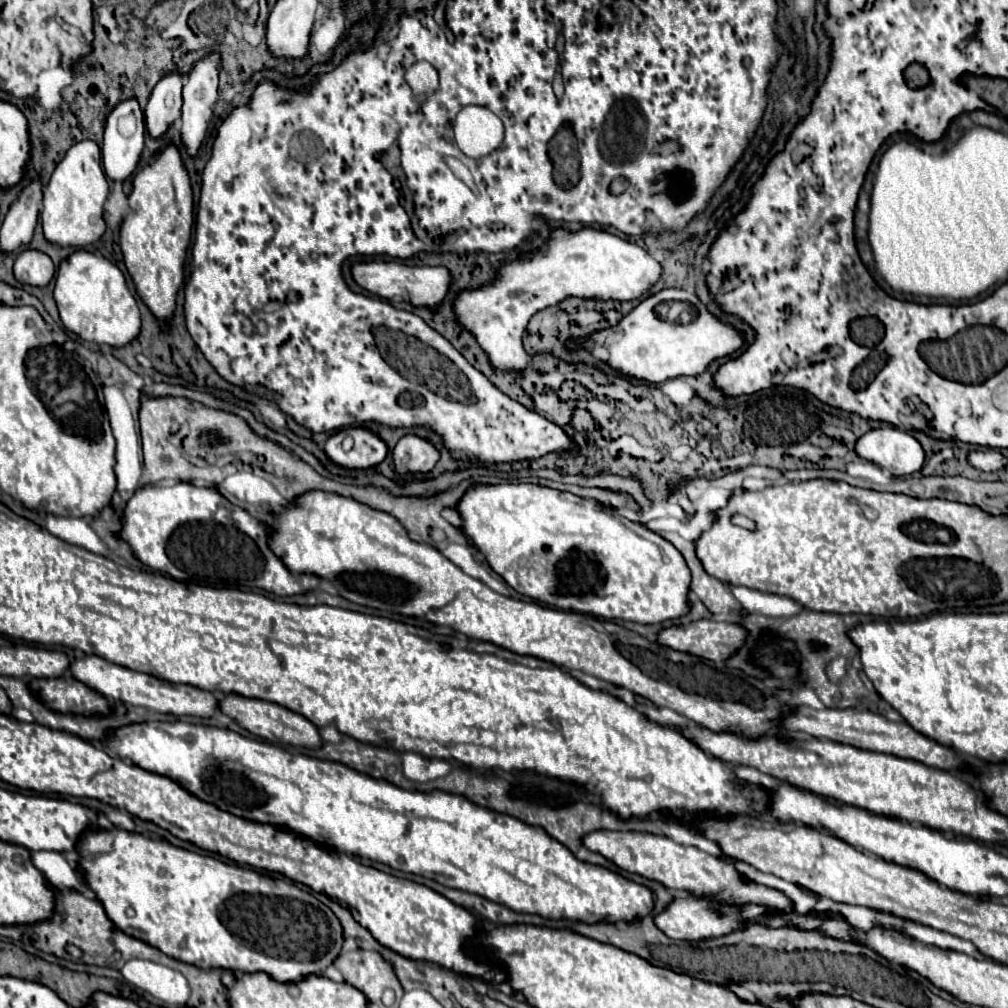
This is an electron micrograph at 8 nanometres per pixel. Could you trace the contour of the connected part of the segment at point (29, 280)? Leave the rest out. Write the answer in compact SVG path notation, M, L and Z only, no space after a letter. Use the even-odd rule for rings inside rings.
M22 250L14 262L14 276L22 284L46 286L54 276L54 264L50 256L40 250Z

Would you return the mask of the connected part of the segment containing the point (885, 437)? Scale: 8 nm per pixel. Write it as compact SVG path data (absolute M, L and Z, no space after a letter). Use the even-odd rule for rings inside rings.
M896 428L866 432L856 442L856 452L860 458L888 470L892 476L914 474L924 464L922 444L914 436Z

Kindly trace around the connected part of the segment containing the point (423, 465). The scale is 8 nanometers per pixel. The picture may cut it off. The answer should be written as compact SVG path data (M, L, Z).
M414 434L402 436L394 448L394 464L398 472L428 472L434 468L438 458L438 448L430 440Z

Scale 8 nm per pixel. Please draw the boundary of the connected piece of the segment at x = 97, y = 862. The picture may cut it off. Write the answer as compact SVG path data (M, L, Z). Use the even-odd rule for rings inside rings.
M88 828L78 838L76 852L80 856L80 876L96 894L114 926L170 958L196 964L198 968L266 972L278 982L296 982L308 974L324 972L340 952L342 928L332 910L312 894L284 880L274 880L252 868L224 864L212 856L176 848L168 842L152 840L122 828L118 828L118 836L116 828Z

